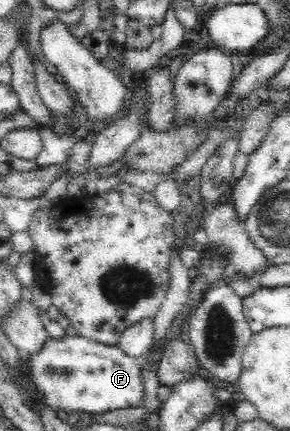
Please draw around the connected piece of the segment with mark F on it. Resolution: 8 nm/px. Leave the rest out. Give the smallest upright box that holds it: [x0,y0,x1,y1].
[28,335,144,414]

